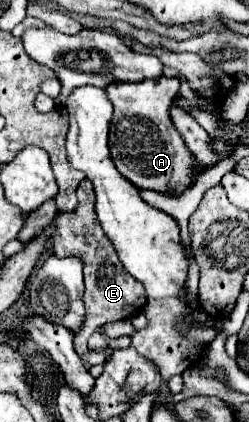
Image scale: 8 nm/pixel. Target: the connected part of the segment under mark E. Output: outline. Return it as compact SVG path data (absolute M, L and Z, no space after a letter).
M84 178L76 190L78 194L78 206L72 212L62 212L56 216L56 230L52 234L52 252L54 256L76 256L84 262L84 280L86 280L86 292L84 292L84 306L86 306L86 318L74 338L74 350L78 354L86 352L86 340L94 334L94 330L106 322L116 322L124 318L134 318L140 314L146 306L146 292L142 290L142 284L126 272L122 266L116 248L106 238L106 234L100 228L100 222L94 212L94 190L88 178Z

